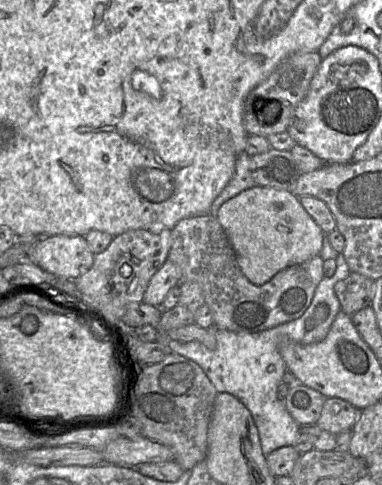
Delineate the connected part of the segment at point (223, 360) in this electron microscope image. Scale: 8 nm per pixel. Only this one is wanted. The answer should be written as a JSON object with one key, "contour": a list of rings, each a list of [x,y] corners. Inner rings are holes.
{"contour":[[[338,254],[334,275],[329,278],[324,277],[320,281],[307,310],[302,316],[290,322],[254,333],[216,329],[217,345],[214,350],[209,350],[198,341],[182,342],[171,339],[167,343],[168,353],[177,353],[197,363],[218,393],[232,394],[246,406],[258,429],[261,449],[265,456],[276,449],[294,446],[301,433],[301,426],[289,414],[284,400],[280,399],[277,394],[278,386],[287,371],[287,366],[278,349],[280,339],[288,338],[301,345],[323,341],[328,335],[336,315],[341,311],[341,305],[334,292],[334,286],[338,281],[347,278],[350,273],[351,271],[343,254]],[[320,304],[328,306],[328,316],[320,325],[307,331],[305,327],[306,321]]]}

